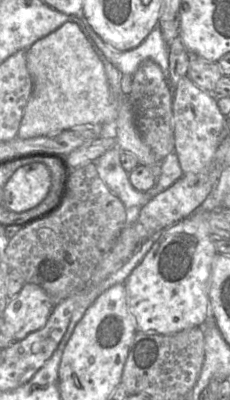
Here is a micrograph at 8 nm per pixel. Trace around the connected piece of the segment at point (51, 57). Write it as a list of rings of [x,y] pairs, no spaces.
[[[75,17],[73,21],[65,22],[62,26],[60,26],[57,30],[53,31],[52,33],[48,34],[47,36],[41,38],[40,40],[36,41],[29,49],[26,51],[26,64],[29,74],[33,81],[33,90],[31,97],[28,101],[27,106],[25,107],[23,117],[20,123],[20,127],[18,130],[17,137],[20,139],[29,139],[38,136],[46,136],[49,134],[54,134],[62,130],[68,130],[75,126],[80,125],[102,125],[108,122],[115,122],[119,112],[119,100],[116,100],[110,90],[110,86],[107,80],[106,72],[104,65],[94,51],[93,46],[97,45],[91,39],[88,29],[86,28],[84,21],[81,17]]]

